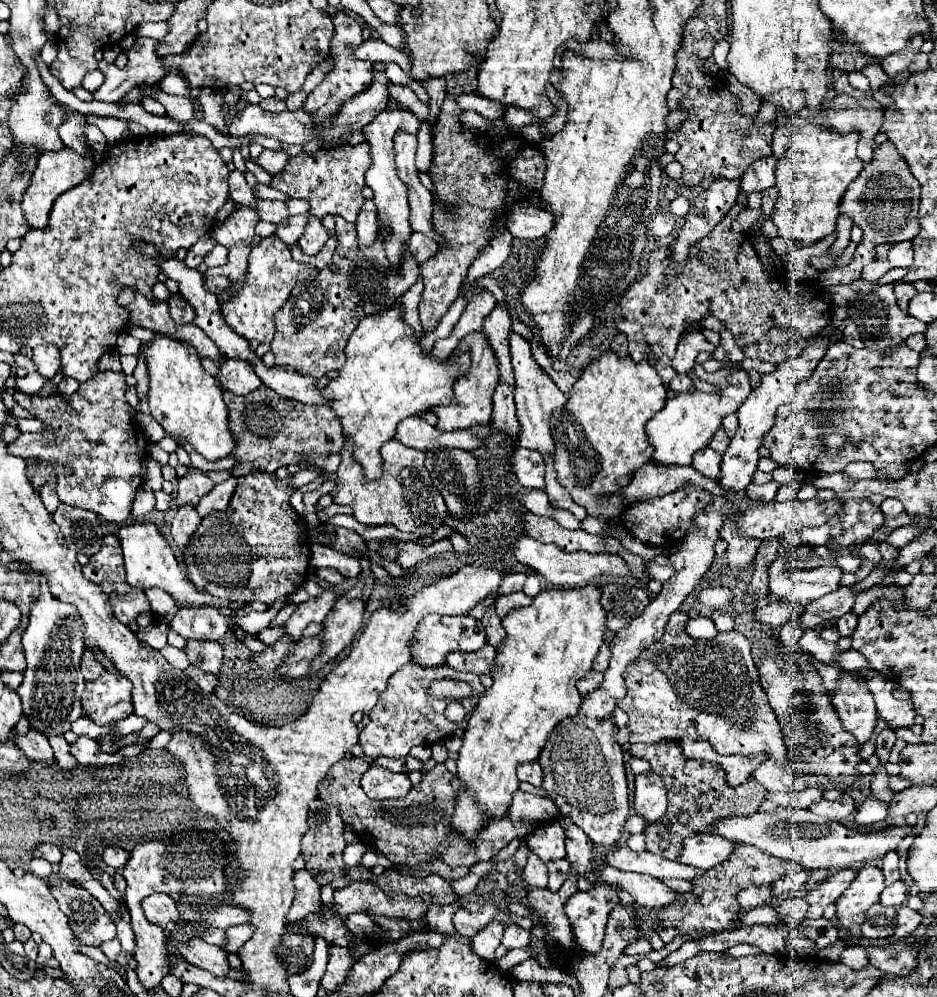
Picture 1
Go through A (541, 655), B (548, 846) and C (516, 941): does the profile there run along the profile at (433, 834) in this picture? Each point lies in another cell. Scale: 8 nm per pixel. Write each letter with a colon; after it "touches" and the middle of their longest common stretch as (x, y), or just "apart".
A: touches (453, 812)
B: touches (531, 832)
C: apart

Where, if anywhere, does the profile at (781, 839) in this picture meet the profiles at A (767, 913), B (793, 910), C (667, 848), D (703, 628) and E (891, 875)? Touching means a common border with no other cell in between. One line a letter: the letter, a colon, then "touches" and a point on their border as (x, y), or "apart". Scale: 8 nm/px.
A: apart
B: apart
C: touches (731, 816)
D: apart
E: touches (886, 854)

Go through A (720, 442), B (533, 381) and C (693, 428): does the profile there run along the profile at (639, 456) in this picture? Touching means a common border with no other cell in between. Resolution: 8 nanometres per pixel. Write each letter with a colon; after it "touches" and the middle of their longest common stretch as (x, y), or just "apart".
A: apart
B: touches (551, 420)
C: touches (645, 430)

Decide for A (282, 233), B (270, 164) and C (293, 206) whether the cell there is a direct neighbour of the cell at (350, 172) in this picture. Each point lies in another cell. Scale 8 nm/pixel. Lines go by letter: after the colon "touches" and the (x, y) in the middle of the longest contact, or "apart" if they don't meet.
A: touches (304, 227)
B: touches (283, 170)
C: touches (305, 199)

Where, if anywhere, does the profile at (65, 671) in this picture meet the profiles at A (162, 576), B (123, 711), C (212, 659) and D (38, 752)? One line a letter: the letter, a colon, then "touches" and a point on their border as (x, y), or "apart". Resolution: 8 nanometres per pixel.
A: apart
B: touches (81, 699)
C: apart
D: touches (40, 732)

